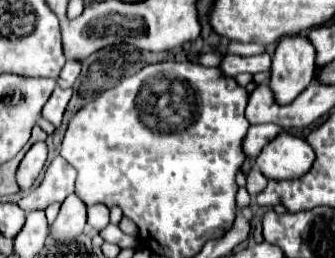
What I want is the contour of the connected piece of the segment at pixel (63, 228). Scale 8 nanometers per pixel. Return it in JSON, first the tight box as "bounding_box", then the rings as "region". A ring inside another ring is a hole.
{"bounding_box":[51,194,87,242],"region":[[[71,194],[63,200],[59,216],[51,224],[51,238],[55,242],[77,240],[77,236],[85,228],[85,222],[87,222],[87,206],[77,194]]]}

